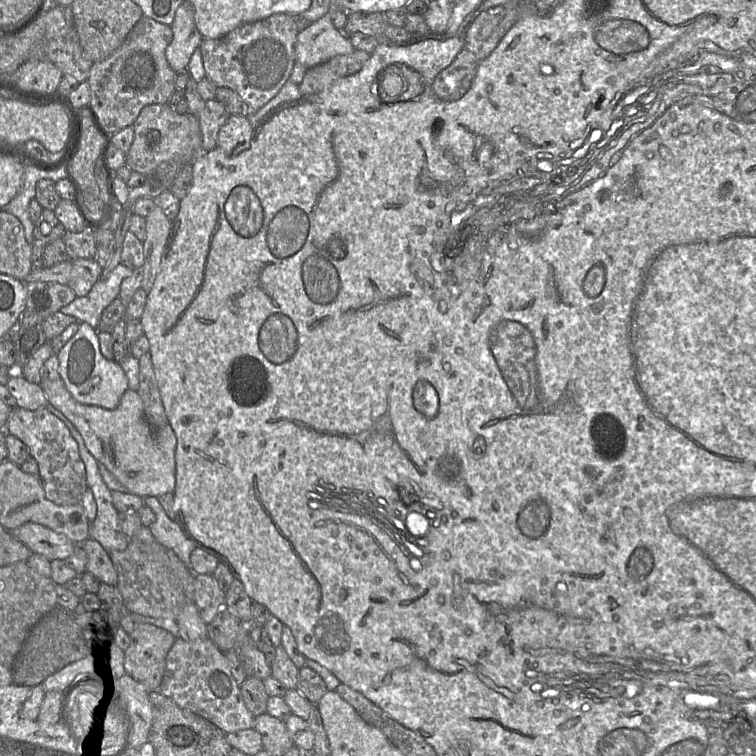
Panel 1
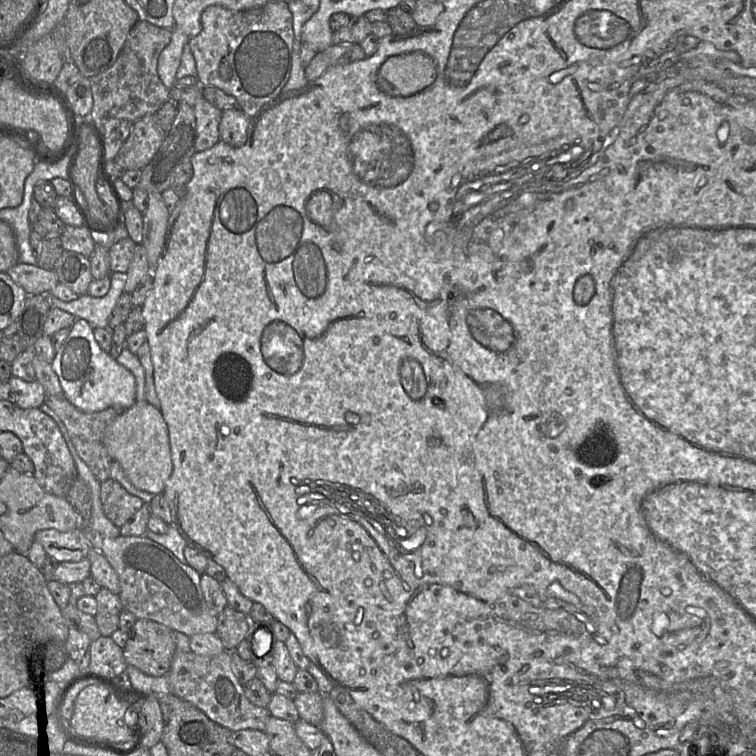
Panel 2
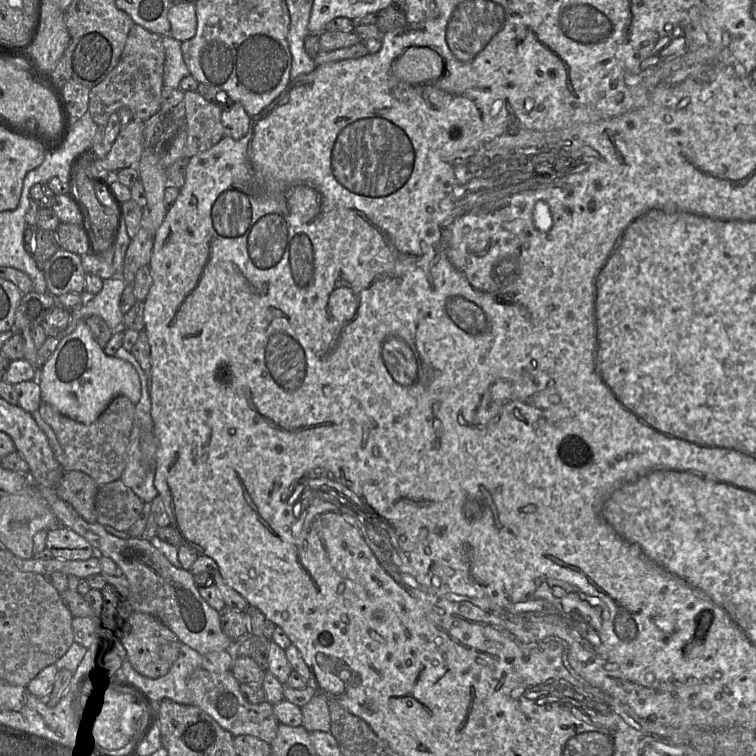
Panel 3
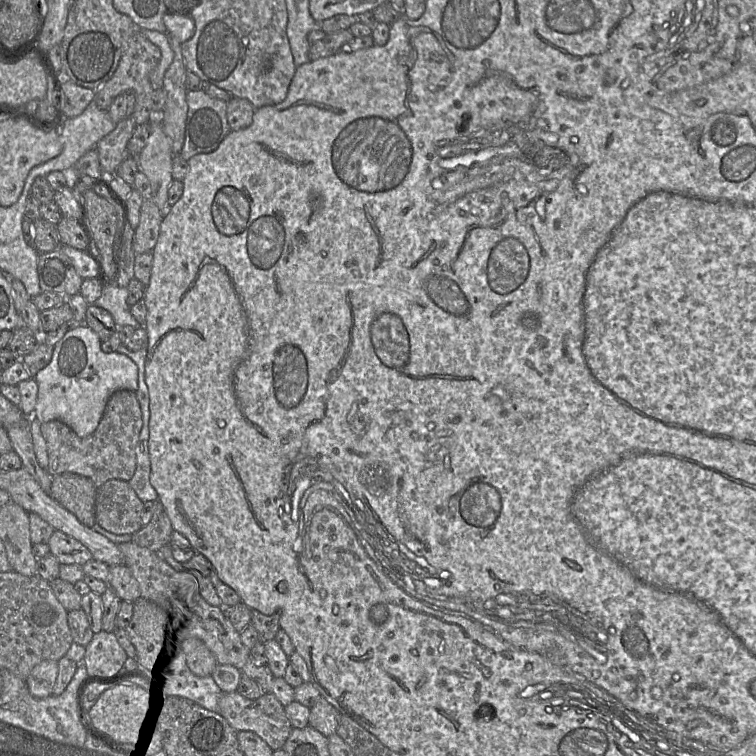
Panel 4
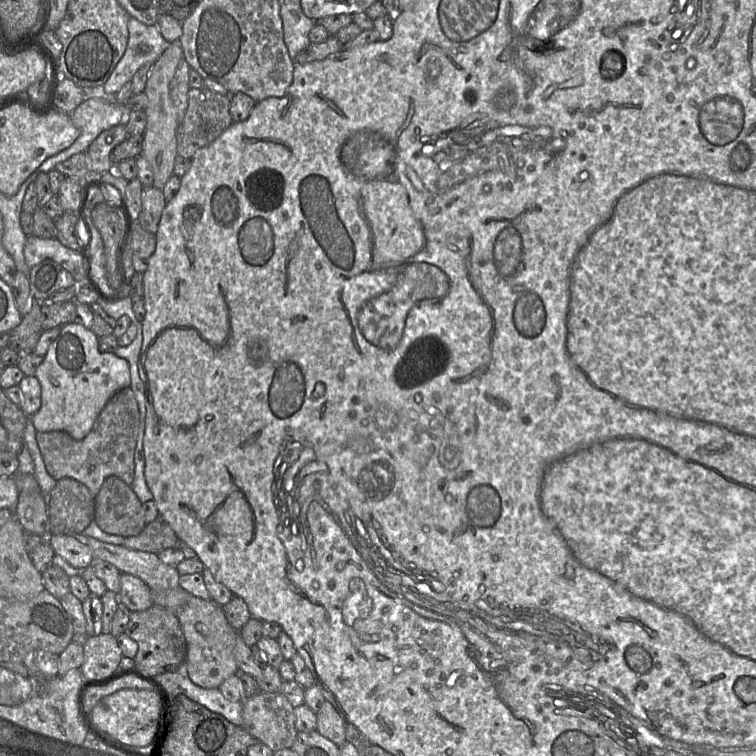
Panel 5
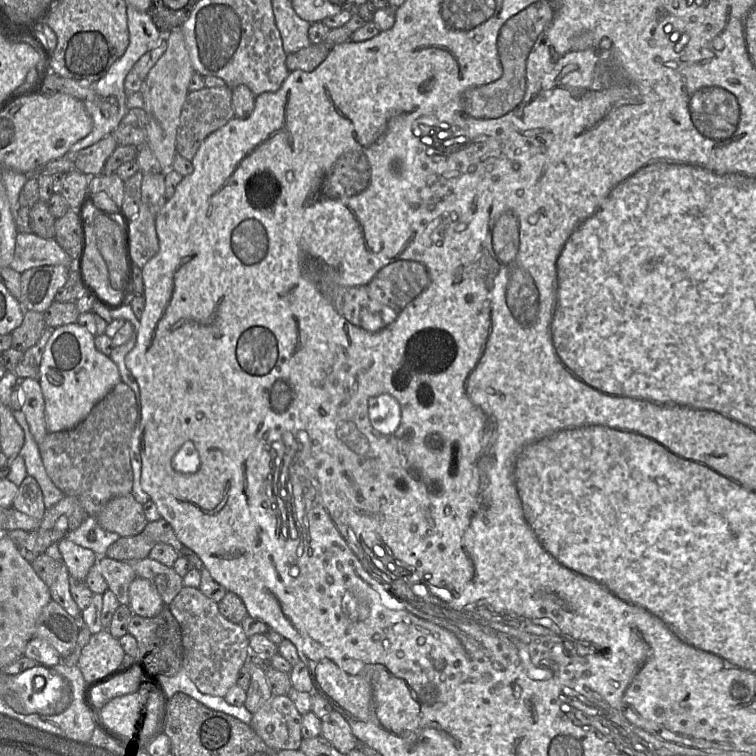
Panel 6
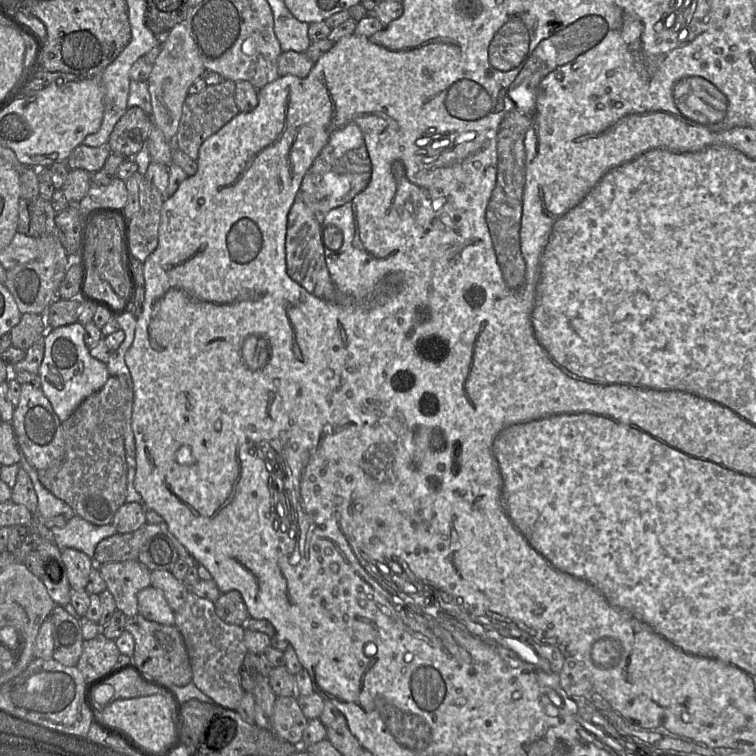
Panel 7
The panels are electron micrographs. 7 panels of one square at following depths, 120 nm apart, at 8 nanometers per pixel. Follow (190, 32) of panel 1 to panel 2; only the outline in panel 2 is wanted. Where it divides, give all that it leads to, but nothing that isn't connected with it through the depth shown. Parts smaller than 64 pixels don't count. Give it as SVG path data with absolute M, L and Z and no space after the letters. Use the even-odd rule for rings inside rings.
M173 28L170 43L159 55L157 65L158 75L168 89L176 85L176 72L181 62L184 46L189 40L190 37L180 29Z

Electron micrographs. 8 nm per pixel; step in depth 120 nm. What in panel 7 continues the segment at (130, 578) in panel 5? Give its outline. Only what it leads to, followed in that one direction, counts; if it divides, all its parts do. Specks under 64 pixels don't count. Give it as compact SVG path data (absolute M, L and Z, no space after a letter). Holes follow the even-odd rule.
M152 585L143 588L137 595L137 601L138 614L147 620L166 625L175 623L174 610L160 589Z

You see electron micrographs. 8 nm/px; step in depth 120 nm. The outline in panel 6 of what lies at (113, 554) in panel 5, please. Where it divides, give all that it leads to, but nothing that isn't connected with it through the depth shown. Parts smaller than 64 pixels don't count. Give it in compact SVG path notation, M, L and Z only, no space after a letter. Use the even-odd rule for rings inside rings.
M149 557L128 562L136 575L149 580L157 589L165 605L169 605L184 586L181 577L173 567L166 566Z

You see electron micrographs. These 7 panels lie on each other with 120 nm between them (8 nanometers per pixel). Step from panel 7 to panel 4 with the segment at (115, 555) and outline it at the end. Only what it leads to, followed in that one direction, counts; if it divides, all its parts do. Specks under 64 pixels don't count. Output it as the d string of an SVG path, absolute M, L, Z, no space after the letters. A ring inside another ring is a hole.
M158 500L154 501L155 511L150 522L132 534L130 542L153 552L168 546L173 527L168 515Z

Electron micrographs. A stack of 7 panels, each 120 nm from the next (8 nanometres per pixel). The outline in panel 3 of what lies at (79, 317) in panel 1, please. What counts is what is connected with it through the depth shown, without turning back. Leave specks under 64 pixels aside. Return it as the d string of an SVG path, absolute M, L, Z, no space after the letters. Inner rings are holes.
M113 277L103 280L103 286L101 291L94 296L93 299L88 301L86 304L78 304L73 308L78 308L80 310L80 314L84 317L84 320L89 316L100 316L109 328L113 330L125 330L123 326L123 317L124 314L120 310L120 297L122 295L123 290L125 289L127 283L121 277Z

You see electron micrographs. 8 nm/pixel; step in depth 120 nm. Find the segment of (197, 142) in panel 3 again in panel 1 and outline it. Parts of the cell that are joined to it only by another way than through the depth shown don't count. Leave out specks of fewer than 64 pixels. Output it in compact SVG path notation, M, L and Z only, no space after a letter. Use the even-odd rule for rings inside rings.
M216 99L204 103L198 115L202 133L202 152L208 152L217 147L219 130L230 115L226 108Z

